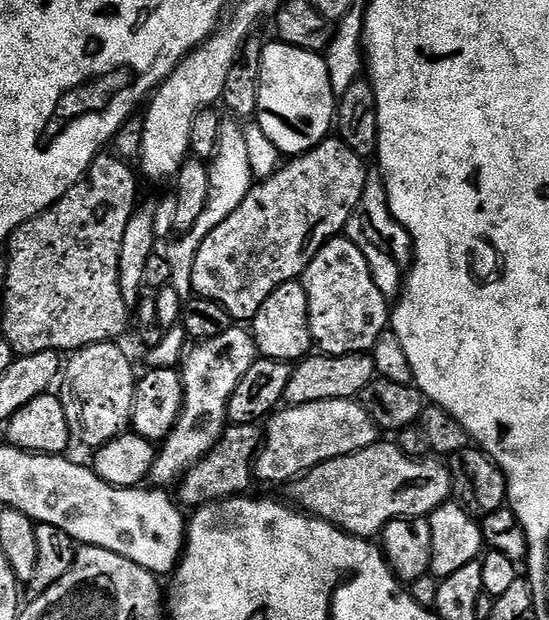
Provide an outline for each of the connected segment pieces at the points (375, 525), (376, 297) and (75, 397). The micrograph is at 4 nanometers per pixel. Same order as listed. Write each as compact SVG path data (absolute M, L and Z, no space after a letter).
M377 442L354 454L346 454L342 458L334 458L314 466L309 472L305 472L303 476L287 485L286 491L289 496L287 499L297 509L307 512L310 516L318 516L352 536L365 538L379 537L391 520L424 518L438 506L449 503L452 496L452 475L448 473L447 463L436 458L416 460L413 456L402 454L396 443L384 443Z
M333 238L321 246L318 254L304 272L302 283L308 295L310 306L310 330L312 331L313 345L325 356L345 356L355 352L371 353L374 342L389 327L390 304L374 286L374 278L370 274L370 266L366 258L362 258L362 250L354 246L354 242L347 238Z
M116 342L91 344L71 353L69 360L72 361L63 365L58 381L58 395L62 410L66 410L72 439L76 442L81 440L89 450L100 448L115 436L129 431L132 422L138 376L132 373L132 364L120 346Z

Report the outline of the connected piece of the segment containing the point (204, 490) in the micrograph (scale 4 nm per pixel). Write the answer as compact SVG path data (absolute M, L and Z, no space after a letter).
M229 424L224 430L224 437L217 442L214 450L210 450L210 454L202 457L178 481L179 503L185 509L195 510L204 507L205 504L215 504L217 500L230 500L234 496L247 493L248 487L254 484L254 465L261 443L260 424Z

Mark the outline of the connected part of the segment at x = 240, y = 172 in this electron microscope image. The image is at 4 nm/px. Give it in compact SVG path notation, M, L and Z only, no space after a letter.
M222 119L222 134L218 142L218 154L210 161L208 173L210 174L210 194L206 208L202 210L202 214L194 222L194 226L190 226L190 230L179 238L173 239L168 245L173 244L166 249L172 271L170 287L181 298L193 295L194 258L198 254L202 242L210 234L210 230L222 226L222 222L226 222L226 218L230 218L230 214L234 214L234 210L238 210L238 206L242 204L242 198L246 198L246 194L252 189L254 183L254 177L250 170L250 150L246 150L246 134L244 128L235 119Z

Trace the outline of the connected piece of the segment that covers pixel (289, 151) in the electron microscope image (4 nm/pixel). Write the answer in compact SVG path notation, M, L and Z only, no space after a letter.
M279 42L263 45L257 106L264 114L262 127L266 138L270 138L270 142L274 142L276 149L285 157L302 156L329 139L334 128L337 103L338 98L332 93L330 74L321 53Z

